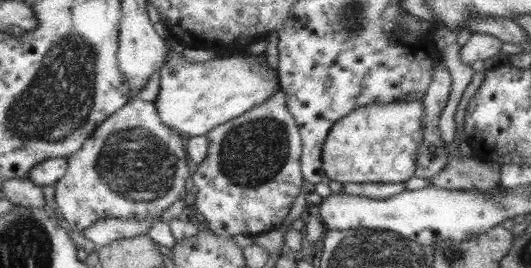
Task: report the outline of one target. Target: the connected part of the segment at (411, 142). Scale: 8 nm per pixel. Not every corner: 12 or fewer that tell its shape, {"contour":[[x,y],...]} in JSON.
{"contour":[[420,101],[368,104],[325,141],[343,183],[400,183],[422,141]]}

